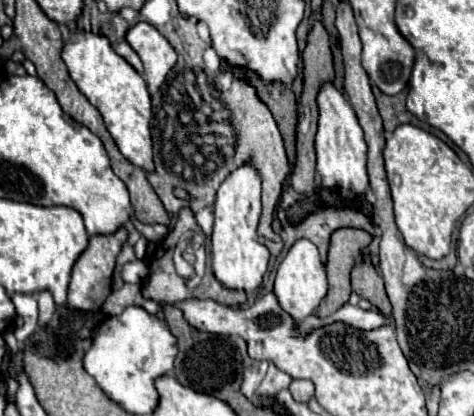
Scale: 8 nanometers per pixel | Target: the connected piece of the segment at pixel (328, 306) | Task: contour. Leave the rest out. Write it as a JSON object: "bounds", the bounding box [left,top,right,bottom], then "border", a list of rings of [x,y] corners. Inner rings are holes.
{"bounds":[318,228,372,316],"border":[[[338,228],[330,236],[326,274],[328,274],[328,294],[318,308],[318,316],[328,316],[338,310],[350,296],[350,270],[358,254],[370,244],[372,236],[358,228]]]}

